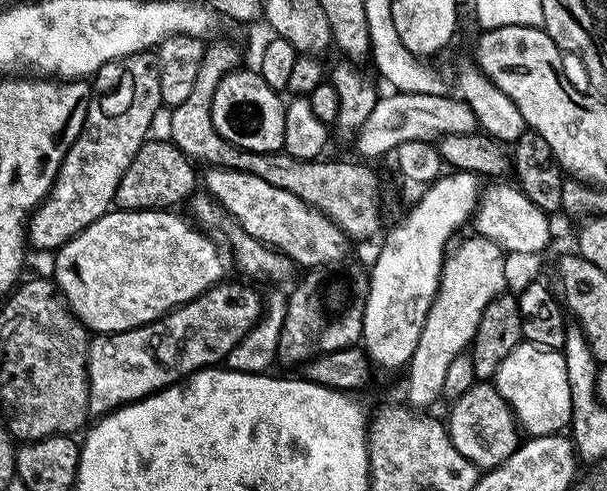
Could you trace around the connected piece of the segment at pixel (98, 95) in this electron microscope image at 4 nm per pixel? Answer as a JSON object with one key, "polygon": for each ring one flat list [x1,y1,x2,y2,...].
{"polygon":[[154,53,126,55,105,64,93,75,93,93,83,121,83,131,69,148,50,194,27,223,27,241,39,250,55,252,69,239,112,209,121,176,133,156,148,141,155,113,161,110,159,59]]}

